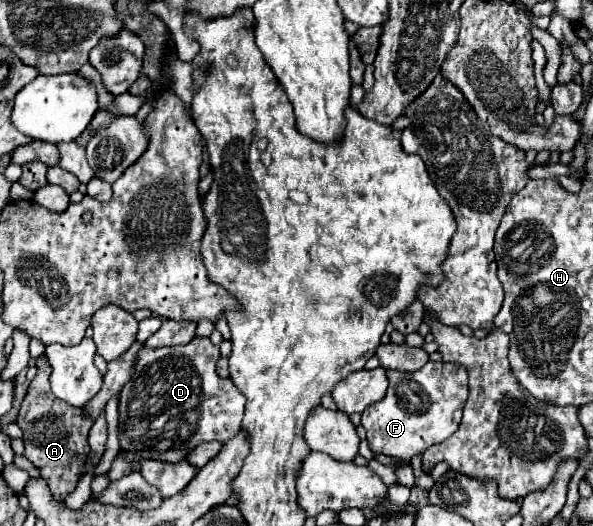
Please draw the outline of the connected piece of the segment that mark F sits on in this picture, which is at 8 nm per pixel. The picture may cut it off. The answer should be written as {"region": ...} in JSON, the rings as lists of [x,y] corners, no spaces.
{"region":[[[427,362],[423,370],[403,374],[387,370],[389,390],[381,402],[371,404],[361,414],[367,440],[373,452],[391,456],[399,466],[411,464],[415,454],[423,454],[429,446],[447,440],[461,422],[467,400],[467,372],[459,364]]]}

